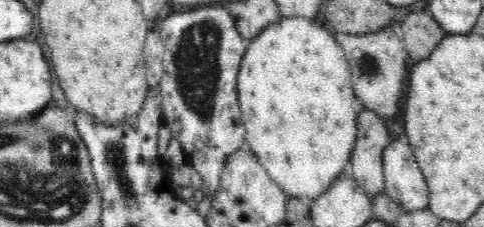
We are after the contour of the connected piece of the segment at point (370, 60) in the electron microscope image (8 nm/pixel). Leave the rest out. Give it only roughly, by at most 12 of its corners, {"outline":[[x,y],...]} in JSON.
{"outline":[[391,25],[336,35],[351,82],[388,120],[401,110],[408,52]]}

